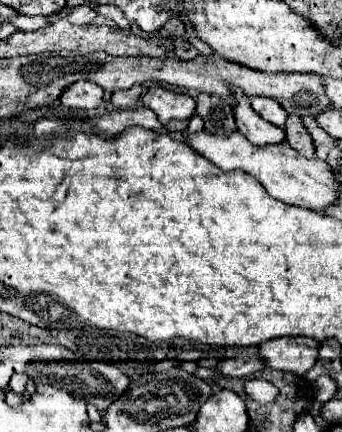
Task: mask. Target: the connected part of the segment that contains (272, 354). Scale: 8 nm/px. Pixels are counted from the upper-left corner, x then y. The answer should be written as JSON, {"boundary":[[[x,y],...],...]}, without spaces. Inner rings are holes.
{"boundary":[[[279,337],[261,343],[259,357],[273,369],[303,375],[319,357],[319,343],[309,337]]]}

